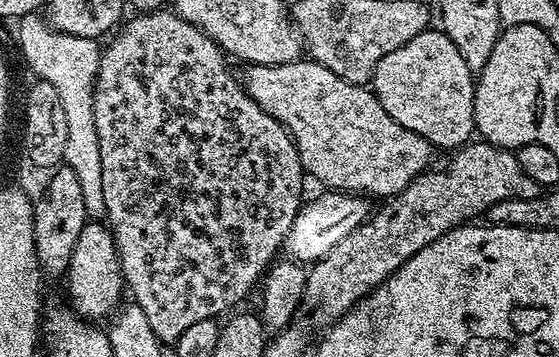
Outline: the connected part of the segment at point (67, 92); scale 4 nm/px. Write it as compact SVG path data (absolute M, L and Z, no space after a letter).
M25 16L19 19L20 50L28 57L28 66L42 82L52 82L58 88L62 105L67 112L69 142L67 157L78 176L81 185L83 206L89 217L98 218L104 214L105 200L102 189L102 158L98 149L98 134L95 124L90 120L92 112L92 87L94 76L100 63L101 43L85 40L82 36L70 36L61 30L53 31L40 16Z

